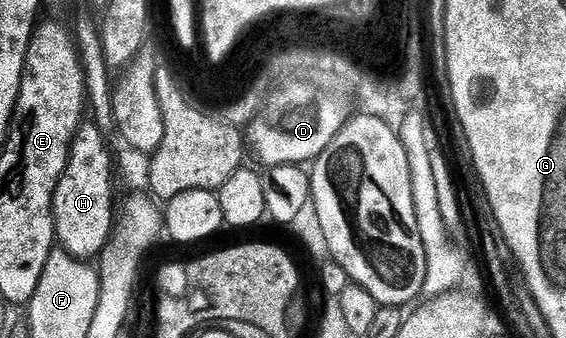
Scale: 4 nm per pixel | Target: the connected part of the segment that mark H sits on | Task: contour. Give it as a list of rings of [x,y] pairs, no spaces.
[[[92,122],[80,125],[72,141],[68,165],[54,194],[52,213],[56,219],[56,239],[59,247],[79,260],[91,261],[99,257],[112,236],[114,208],[108,205],[108,195],[114,189],[114,163],[107,139]]]

